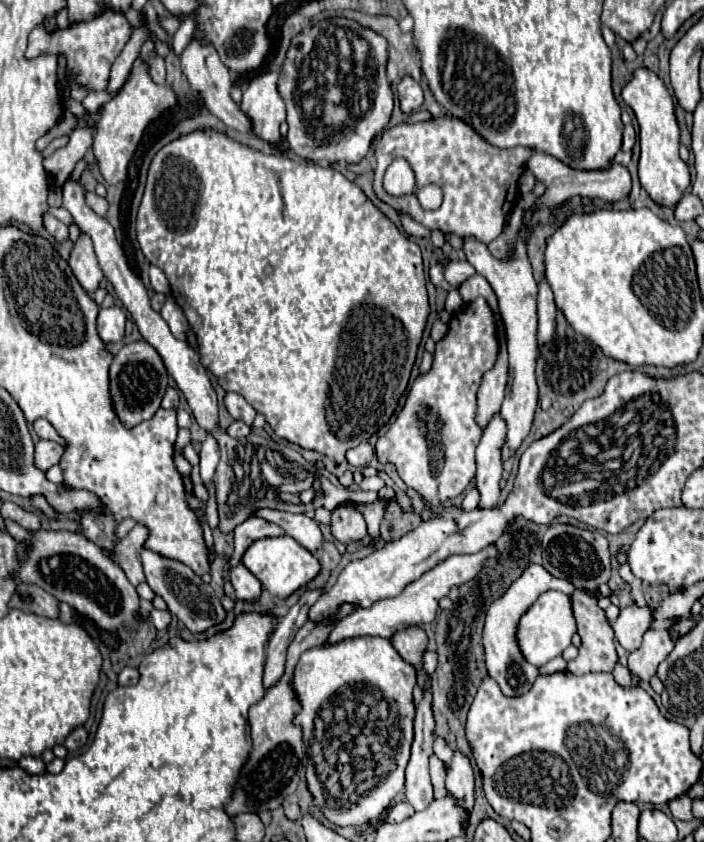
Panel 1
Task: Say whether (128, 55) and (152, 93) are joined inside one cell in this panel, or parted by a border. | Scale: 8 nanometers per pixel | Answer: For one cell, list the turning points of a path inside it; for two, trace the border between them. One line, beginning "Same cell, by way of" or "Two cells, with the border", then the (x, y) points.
Two cells, with the border (116, 94), (123, 88), (125, 81), (127, 81), (127, 77), (129, 77), (130, 75), (130, 70), (132, 70), (134, 62), (138, 59)

